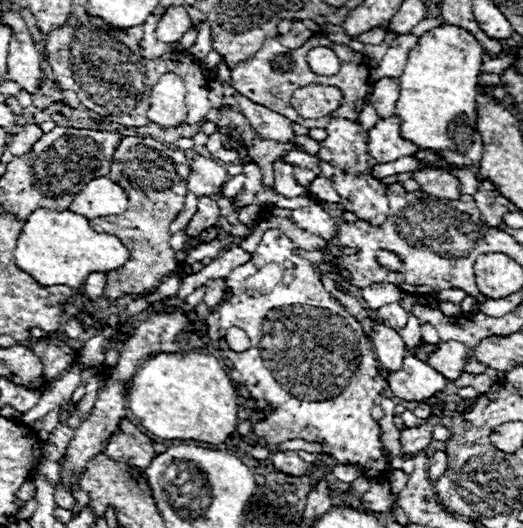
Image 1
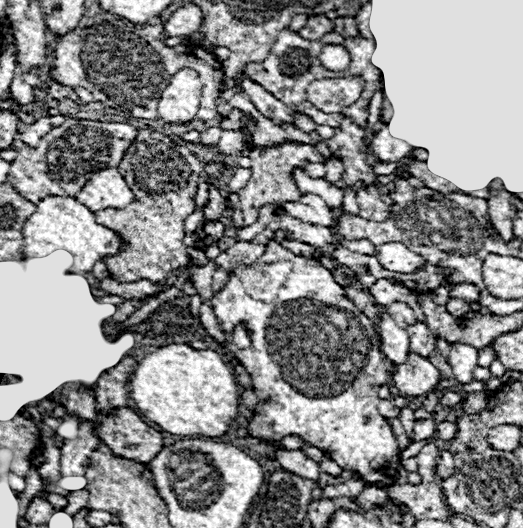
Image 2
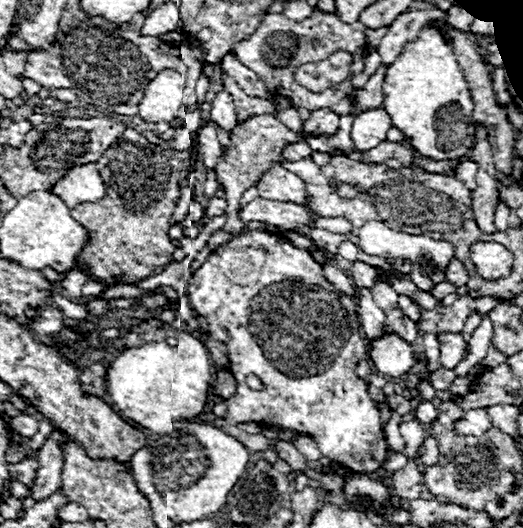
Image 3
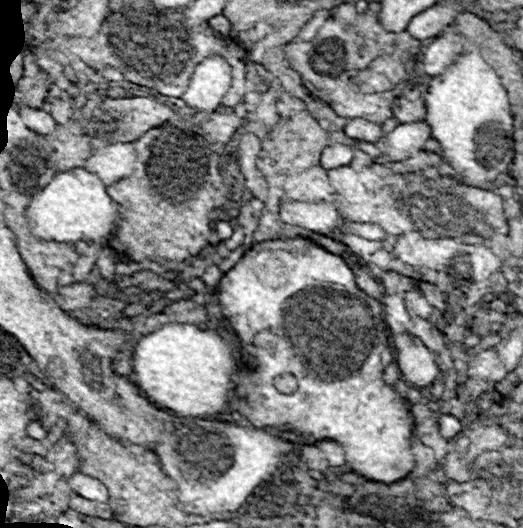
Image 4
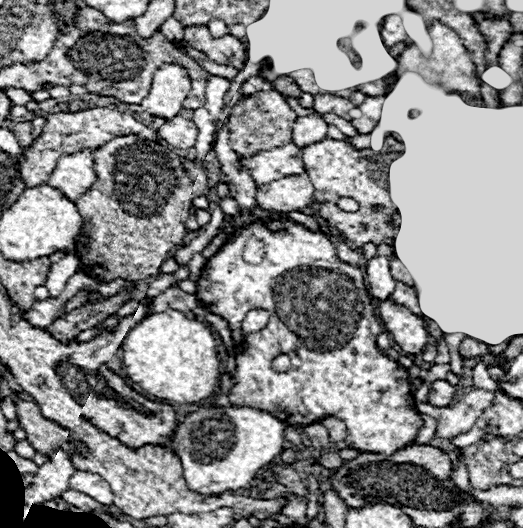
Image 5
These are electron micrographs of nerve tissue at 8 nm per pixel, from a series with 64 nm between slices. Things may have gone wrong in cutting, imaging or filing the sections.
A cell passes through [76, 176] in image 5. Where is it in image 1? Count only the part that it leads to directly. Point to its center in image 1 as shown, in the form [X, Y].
[101, 198]

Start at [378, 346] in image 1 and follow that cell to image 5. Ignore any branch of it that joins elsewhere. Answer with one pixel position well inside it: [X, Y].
[379, 283]

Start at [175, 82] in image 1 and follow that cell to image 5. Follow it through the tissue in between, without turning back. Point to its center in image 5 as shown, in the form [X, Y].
[171, 85]

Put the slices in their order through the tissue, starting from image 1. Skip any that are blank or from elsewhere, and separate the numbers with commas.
1, 2, 3, 4, 5

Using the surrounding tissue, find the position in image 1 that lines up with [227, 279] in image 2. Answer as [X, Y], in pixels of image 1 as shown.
[219, 285]

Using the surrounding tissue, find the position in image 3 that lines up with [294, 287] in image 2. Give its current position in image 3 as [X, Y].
[275, 269]

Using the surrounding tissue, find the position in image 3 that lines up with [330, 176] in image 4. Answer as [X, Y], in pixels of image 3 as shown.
[292, 171]

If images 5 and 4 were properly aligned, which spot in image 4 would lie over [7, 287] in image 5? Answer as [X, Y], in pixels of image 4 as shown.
[31, 268]

